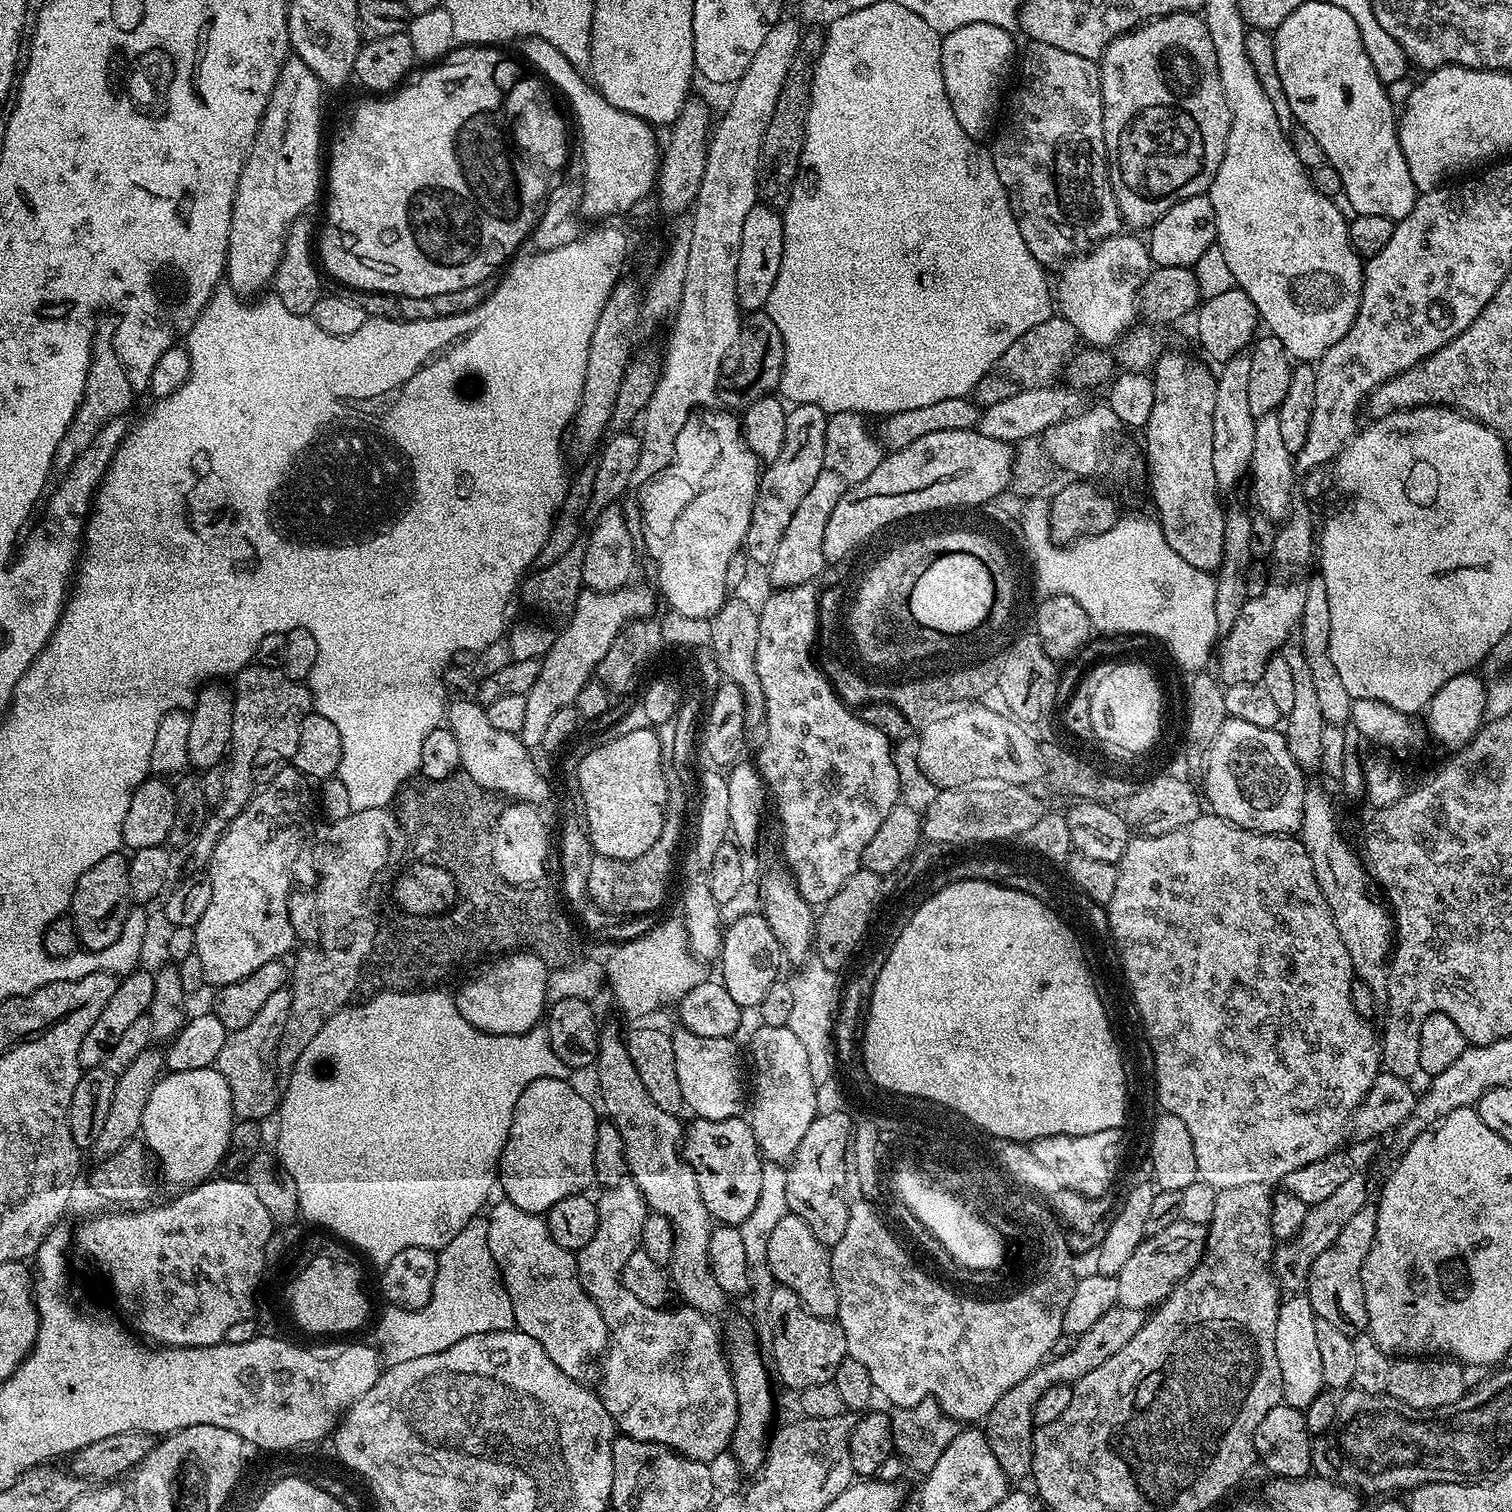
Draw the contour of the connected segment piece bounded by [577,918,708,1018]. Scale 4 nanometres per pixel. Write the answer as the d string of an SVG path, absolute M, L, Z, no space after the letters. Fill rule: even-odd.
M681 919L666 920L642 936L622 944L602 942L594 945L590 952L579 957L581 964L598 962L604 968L609 987L614 988L614 996L623 1012L630 1018L648 1015L654 1008L654 1000L661 992L678 998L689 989L703 981L708 972L702 966L703 961L696 958L688 949L688 934ZM664 979L664 981L662 981Z

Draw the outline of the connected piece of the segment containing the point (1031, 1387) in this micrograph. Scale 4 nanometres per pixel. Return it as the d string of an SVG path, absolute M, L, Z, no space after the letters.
M1114 1307L1106 1310L1090 1330L1086 1330L1082 1335L1076 1337L1076 1345L1070 1354L1061 1357L1051 1357L1037 1366L1033 1372L1026 1374L1018 1386L1010 1386L998 1402L994 1402L994 1410L983 1421L982 1431L990 1442L990 1450L994 1450L994 1456L998 1458L998 1464L1007 1474L1009 1481L1016 1482L1029 1475L1032 1470L1032 1433L1034 1425L1032 1423L1032 1407L1042 1398L1042 1394L1050 1386L1055 1384L1075 1385L1076 1381L1090 1374L1090 1370L1098 1370L1106 1358L1114 1358L1138 1330L1142 1330L1146 1319L1145 1309L1142 1308L1122 1308Z

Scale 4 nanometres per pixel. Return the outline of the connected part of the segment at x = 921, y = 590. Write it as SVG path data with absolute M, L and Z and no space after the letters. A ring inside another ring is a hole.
M950 556L939 564L930 564L924 579L916 585L913 608L916 608L915 616L924 624L949 631L960 631L961 628L969 628L980 620L990 600L991 585L984 568L971 557Z

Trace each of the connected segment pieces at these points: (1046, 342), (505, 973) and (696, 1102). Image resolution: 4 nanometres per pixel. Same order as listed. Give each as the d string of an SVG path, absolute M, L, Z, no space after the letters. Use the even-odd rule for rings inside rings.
M1054 314L1046 322L1034 326L1034 330L1026 330L998 362L978 382L978 386L970 393L971 399L975 401L981 409L994 406L1002 402L1005 398L1014 398L1014 394L1022 394L1026 390L1043 388L1051 385L1056 375L1065 371L1066 365L1072 359L1078 348L1078 333L1066 318L1059 314Z
M516 956L516 960L504 960L504 964L496 964L488 976L480 976L476 984L464 985L464 996L460 996L460 1008L464 1008L464 1016L472 1020L472 1024L480 1024L482 1030L492 1032L521 1032L527 1030L528 1024L540 1024L536 1012L546 1012L546 993L550 979L550 968L540 956Z
M683 1026L677 1029L671 1033L674 1066L678 1066L678 1086L682 1086L682 1098L691 1115L711 1120L741 1115L740 1099L746 1096L746 1072L744 1076L740 1069L737 1041L726 1036L702 1038Z

